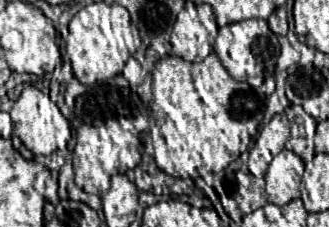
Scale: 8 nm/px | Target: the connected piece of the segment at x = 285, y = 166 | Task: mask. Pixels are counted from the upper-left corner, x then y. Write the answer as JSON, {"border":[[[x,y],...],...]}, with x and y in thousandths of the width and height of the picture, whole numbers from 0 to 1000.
{"border":[[[851,665],[802,771],[815,885],[833,903],[869,903],[912,868],[912,797],[927,758],[927,718],[894,665]]]}

